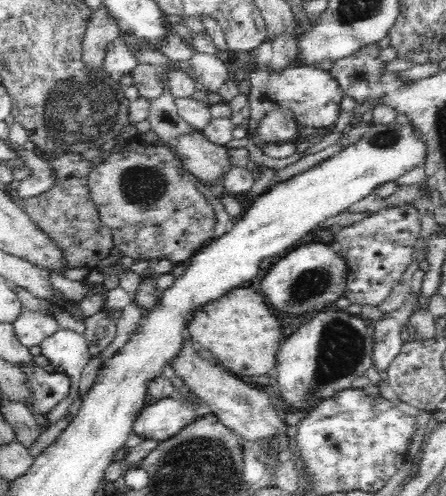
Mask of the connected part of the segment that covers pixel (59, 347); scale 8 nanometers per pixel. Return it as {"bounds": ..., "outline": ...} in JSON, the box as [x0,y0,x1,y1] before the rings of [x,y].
{"bounds":[39,328,93,425],"outline":[[[62,328],[44,339],[39,345],[42,356],[52,366],[56,366],[58,372],[68,375],[72,384],[70,396],[66,400],[62,400],[56,408],[52,408],[47,414],[47,419],[52,425],[69,412],[69,406],[79,394],[82,371],[93,355],[88,352],[83,334]]]}

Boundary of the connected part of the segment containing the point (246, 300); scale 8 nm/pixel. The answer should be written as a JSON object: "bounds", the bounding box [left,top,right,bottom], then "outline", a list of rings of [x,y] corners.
{"bounds":[187,285,284,377],"outline":[[[245,285],[231,288],[222,296],[209,300],[208,304],[192,310],[187,334],[201,348],[210,350],[225,370],[250,377],[274,374],[276,354],[284,341],[282,330],[280,318],[267,306],[264,296]]]}

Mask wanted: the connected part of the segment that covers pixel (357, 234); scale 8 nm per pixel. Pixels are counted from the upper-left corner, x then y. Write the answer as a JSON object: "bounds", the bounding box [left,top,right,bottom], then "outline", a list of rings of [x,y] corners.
{"bounds":[332,204,420,304],"outline":[[[415,204],[388,205],[380,208],[354,224],[342,226],[332,249],[344,259],[347,266],[344,296],[351,304],[382,304],[401,282],[406,268],[413,259],[413,249],[420,236],[420,216]]]}

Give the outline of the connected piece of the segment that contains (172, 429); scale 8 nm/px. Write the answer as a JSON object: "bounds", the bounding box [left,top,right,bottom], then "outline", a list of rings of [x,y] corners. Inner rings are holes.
{"bounds":[133,397,198,441],"outline":[[[164,397],[140,409],[133,422],[133,431],[144,439],[163,441],[198,418],[196,407],[188,399]]]}

